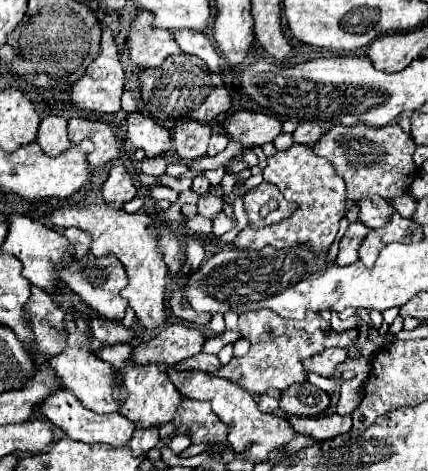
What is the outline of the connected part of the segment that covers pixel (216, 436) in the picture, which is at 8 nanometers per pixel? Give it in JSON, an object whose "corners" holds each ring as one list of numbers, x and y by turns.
{"corners":[[183,398,177,418,167,422,167,426,159,426,161,438,171,434,187,434,193,444,209,444,211,448,221,448,227,444,227,426,219,422,213,414,209,402,187,400]]}

